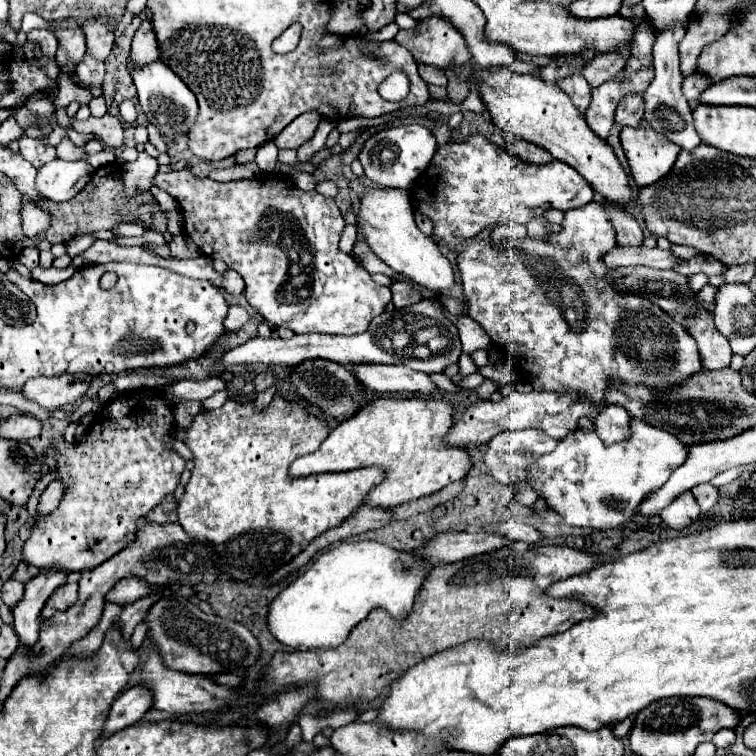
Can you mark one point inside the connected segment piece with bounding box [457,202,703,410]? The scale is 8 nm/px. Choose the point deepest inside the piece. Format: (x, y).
(547, 298)

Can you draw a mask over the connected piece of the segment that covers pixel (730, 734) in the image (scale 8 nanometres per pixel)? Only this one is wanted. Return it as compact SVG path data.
M721 729L715 736L713 736L713 744L717 748L725 748L727 744L735 742L735 732L732 729Z

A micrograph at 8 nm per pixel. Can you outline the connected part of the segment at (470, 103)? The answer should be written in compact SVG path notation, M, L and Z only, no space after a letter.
M473 90L469 92L469 96L467 96L467 98L465 98L465 102L461 104L461 108L463 108L463 110L471 110L471 112L479 112L479 114L483 114L483 112L487 110L487 108L485 108L485 104L481 102L481 98L477 98Z

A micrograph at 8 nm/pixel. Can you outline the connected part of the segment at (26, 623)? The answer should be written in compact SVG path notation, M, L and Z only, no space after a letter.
M43 570L37 578L33 578L29 584L25 584L25 596L23 600L13 608L13 628L19 638L19 644L31 648L39 640L39 620L41 610L51 598L51 594L65 584L67 574L65 572L47 572Z

